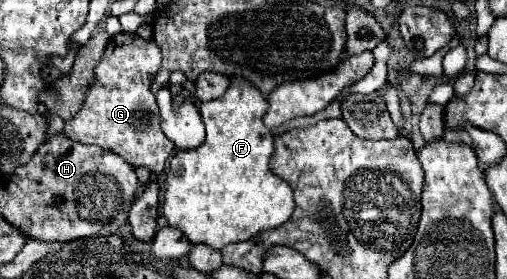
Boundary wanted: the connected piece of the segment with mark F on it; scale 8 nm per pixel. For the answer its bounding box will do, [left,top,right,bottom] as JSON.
[164,76,294,250]

